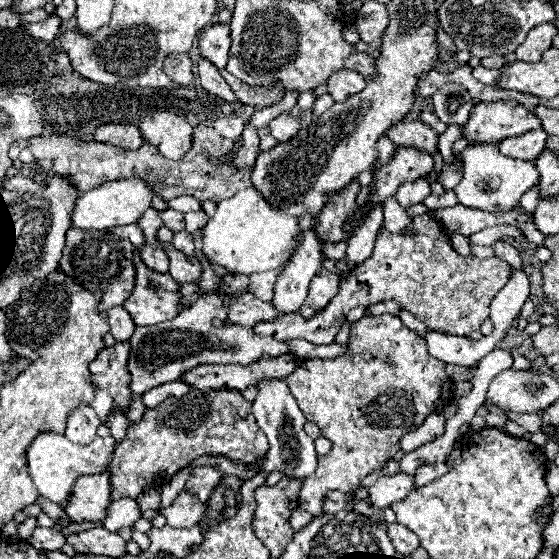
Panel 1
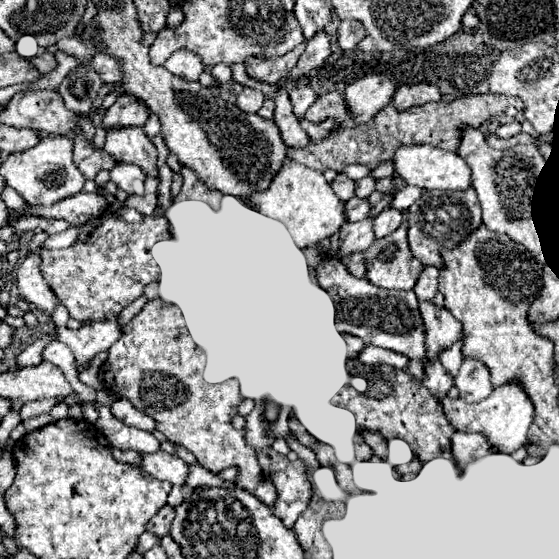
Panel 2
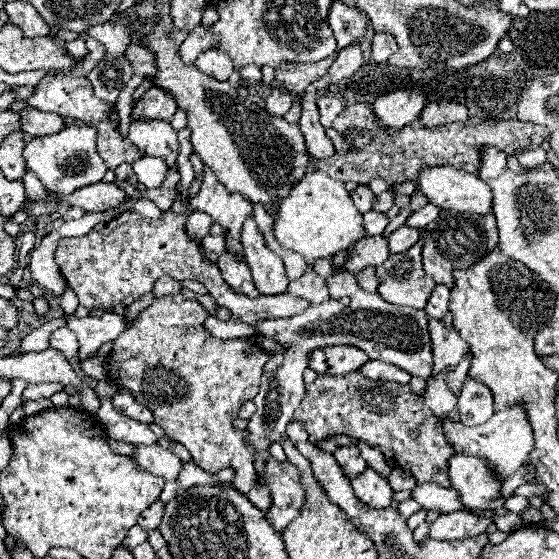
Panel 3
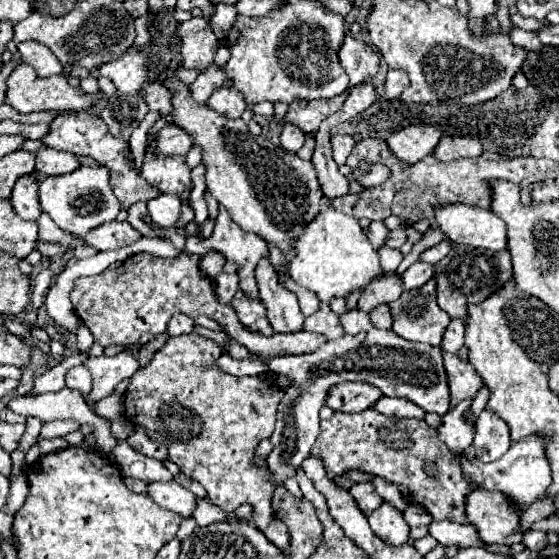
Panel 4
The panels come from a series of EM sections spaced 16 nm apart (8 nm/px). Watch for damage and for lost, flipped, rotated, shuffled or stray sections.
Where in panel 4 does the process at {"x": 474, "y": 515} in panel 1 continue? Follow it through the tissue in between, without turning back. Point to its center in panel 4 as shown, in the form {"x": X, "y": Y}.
{"x": 80, "y": 527}

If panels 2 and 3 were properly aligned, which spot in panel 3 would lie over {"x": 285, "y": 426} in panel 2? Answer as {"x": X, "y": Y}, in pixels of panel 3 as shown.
{"x": 284, "y": 432}

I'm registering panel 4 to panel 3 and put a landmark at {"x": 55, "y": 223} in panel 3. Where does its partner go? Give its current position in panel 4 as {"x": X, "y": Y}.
{"x": 69, "y": 262}

